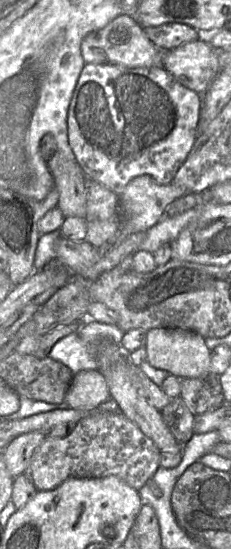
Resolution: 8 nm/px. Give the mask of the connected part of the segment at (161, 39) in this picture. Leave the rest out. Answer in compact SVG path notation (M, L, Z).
M166 23L155 27L144 27L144 31L151 42L162 51L175 49L199 38L207 38L207 35L182 23Z

